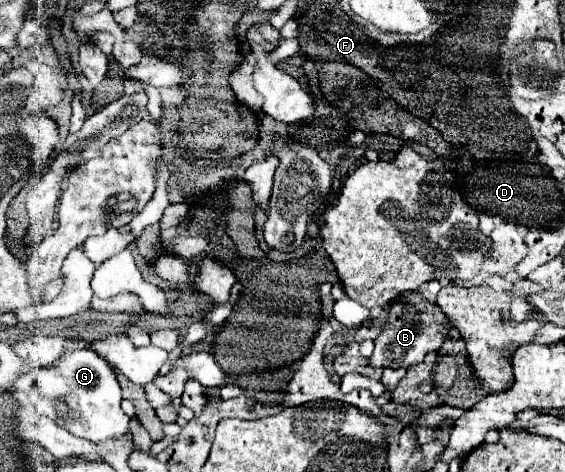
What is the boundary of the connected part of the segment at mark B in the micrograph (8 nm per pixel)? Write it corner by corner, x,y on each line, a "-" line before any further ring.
419,291
407,293
405,303
395,303
383,327
383,333
375,341
375,351
369,357
373,367
411,367
425,359
429,351
437,351
449,333
449,321
435,303
429,303

